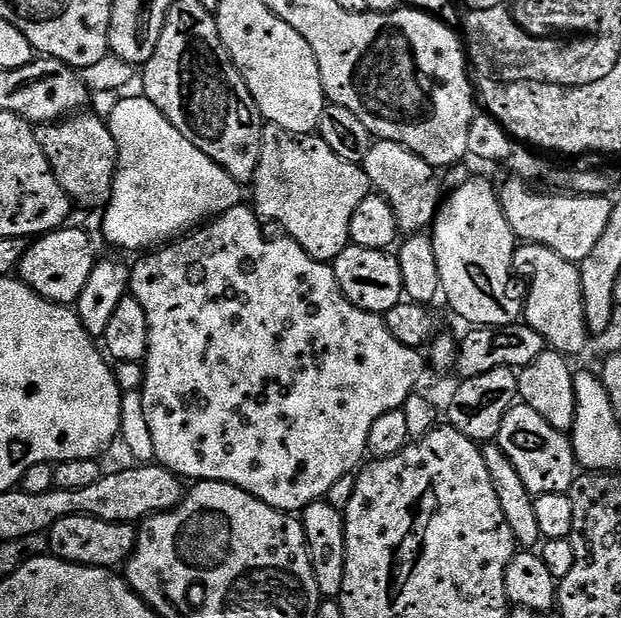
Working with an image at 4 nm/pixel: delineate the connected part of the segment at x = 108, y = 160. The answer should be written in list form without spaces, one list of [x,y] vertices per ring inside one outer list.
[[[78,113],[55,123],[36,128],[37,140],[59,181],[59,185],[78,204],[108,196],[117,168],[117,146],[109,132],[108,122],[97,115]]]

